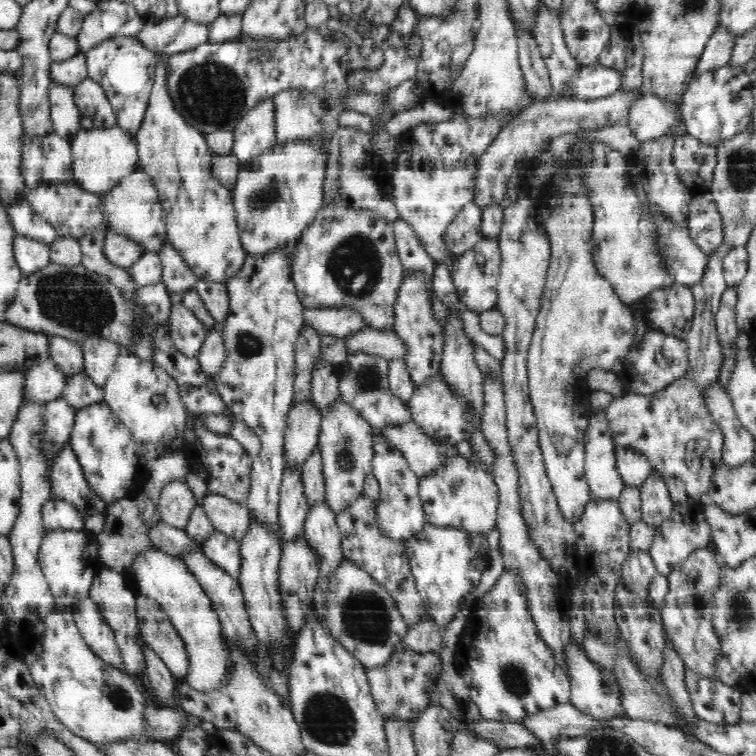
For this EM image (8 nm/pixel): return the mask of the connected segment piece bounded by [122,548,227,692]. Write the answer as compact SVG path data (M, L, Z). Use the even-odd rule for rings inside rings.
M152 548L135 555L134 562L122 574L126 588L133 594L154 601L170 618L186 647L189 660L187 683L196 691L214 691L227 678L227 653L218 615L204 589L187 570L180 557Z

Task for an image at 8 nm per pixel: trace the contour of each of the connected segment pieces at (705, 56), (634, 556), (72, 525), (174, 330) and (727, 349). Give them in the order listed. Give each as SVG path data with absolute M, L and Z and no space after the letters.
M718 26L717 30L706 43L702 56L696 65L694 78L698 78L702 72L710 72L729 64L732 49L736 37L728 33L728 29Z
M630 550L621 569L622 583L640 598L648 598L649 587L657 574L656 565L648 550L645 553Z
M53 496L43 504L40 517L43 522L43 532L47 534L50 530L76 530L84 531L84 520L79 512L63 501Z
M181 302L172 304L169 317L169 333L173 334L174 345L189 360L196 360L196 356L200 352L204 339L210 330Z
M726 289L722 292L720 308L715 316L719 344L723 352L723 363L718 377L719 384L724 390L729 386L730 377L733 376L734 364L738 356L737 338L741 334L736 324L736 289Z

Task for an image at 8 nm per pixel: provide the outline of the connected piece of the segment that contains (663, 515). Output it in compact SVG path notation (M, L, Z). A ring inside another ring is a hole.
M651 476L645 485L640 488L642 510L641 521L648 526L660 526L662 522L668 521L674 509L667 487L658 476Z

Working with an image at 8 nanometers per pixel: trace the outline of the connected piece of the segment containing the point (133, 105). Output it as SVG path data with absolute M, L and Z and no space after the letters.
M118 36L104 40L84 52L89 77L102 86L116 115L116 124L131 135L141 127L149 106L155 77L155 54L138 40L138 36Z

